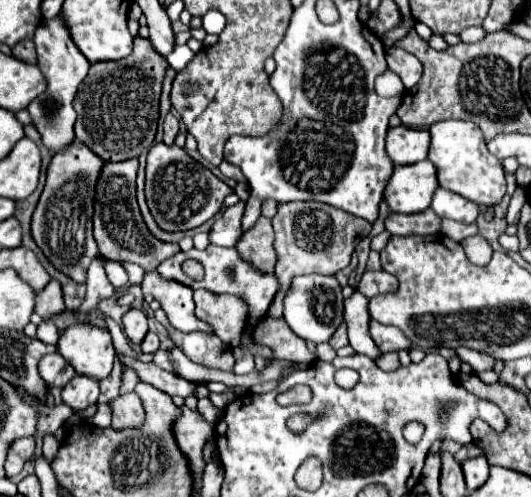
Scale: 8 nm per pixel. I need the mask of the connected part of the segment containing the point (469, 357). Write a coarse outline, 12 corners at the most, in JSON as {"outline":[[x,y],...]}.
{"outline":[[456,349],[460,361],[474,367],[476,373],[494,369],[490,355],[466,349]]}

